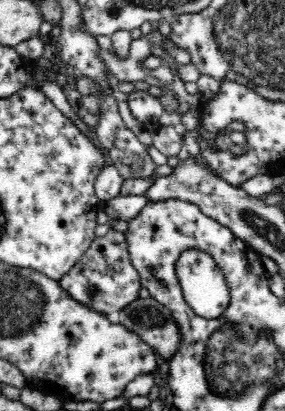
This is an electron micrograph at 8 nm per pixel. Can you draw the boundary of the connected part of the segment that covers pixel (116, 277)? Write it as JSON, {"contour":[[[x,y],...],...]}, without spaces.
{"contour":[[[110,228],[105,235],[97,237],[90,249],[59,279],[62,289],[79,303],[98,314],[110,315],[139,299],[142,289],[138,270],[132,265],[126,236],[123,232]]]}

